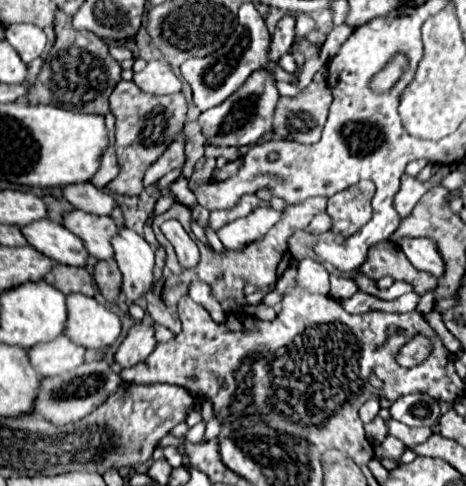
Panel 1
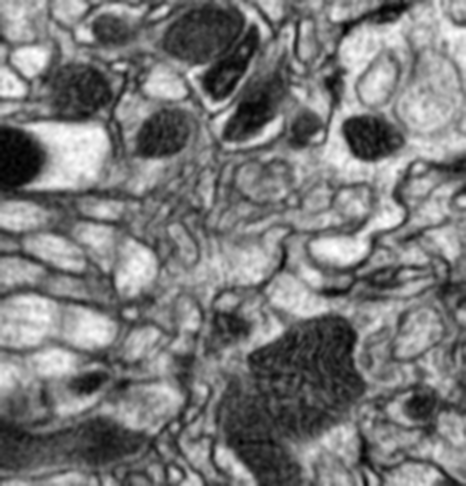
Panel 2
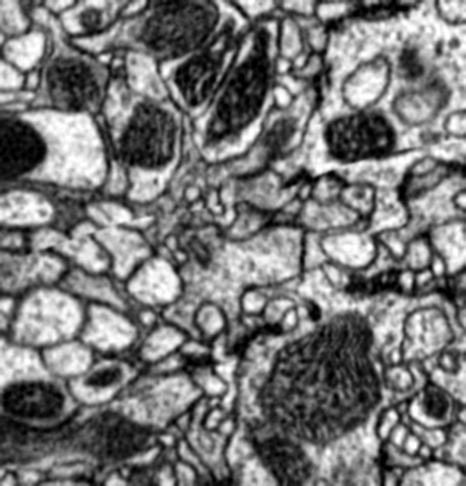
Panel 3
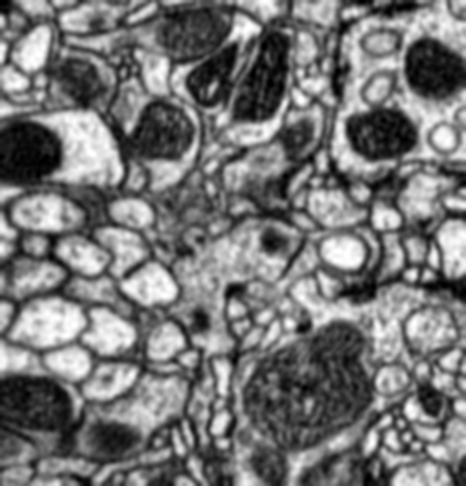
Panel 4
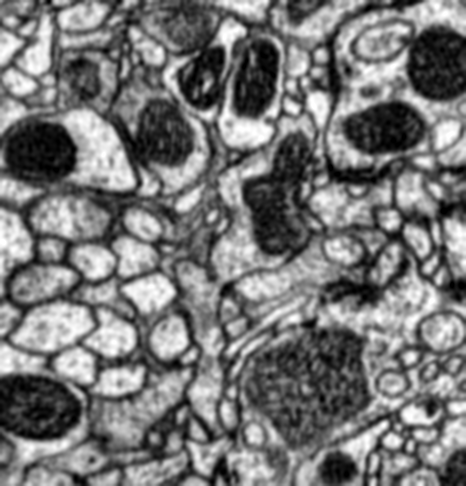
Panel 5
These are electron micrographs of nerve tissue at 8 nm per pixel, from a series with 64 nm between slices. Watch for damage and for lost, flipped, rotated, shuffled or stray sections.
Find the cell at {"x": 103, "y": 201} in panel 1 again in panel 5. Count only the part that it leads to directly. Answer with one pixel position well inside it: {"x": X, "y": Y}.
{"x": 141, "y": 223}

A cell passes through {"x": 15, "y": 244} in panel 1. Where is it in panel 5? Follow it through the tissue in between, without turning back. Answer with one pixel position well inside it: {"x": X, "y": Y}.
{"x": 51, "y": 250}

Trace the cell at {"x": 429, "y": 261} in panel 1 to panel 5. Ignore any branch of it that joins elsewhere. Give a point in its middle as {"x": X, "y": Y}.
{"x": 464, "y": 252}

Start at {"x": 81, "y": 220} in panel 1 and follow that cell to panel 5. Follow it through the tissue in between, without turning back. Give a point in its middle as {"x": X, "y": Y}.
{"x": 136, "y": 258}

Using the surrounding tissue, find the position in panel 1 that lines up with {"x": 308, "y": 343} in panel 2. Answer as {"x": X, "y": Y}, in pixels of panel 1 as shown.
{"x": 321, "y": 345}

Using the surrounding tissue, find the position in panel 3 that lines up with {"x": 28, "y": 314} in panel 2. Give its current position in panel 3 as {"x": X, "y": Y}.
{"x": 39, "y": 309}

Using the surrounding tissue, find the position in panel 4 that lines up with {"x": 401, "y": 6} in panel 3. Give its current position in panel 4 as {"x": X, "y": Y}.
{"x": 415, "y": 4}

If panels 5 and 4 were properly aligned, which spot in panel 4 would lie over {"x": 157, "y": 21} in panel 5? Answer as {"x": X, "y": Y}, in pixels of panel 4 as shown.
{"x": 162, "y": 30}

